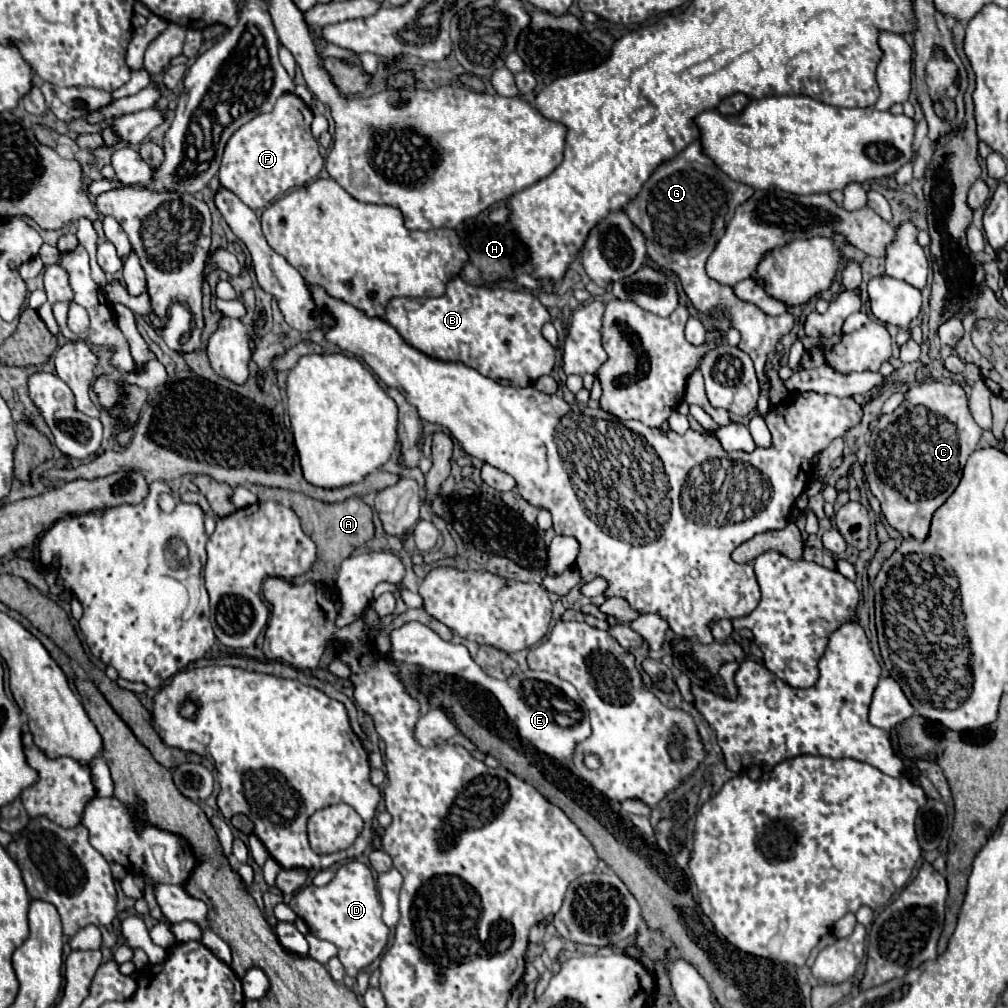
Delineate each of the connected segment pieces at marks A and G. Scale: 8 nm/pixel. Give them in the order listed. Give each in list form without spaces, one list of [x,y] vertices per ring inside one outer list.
[[[250,484],[248,488],[250,488],[250,492],[254,492],[258,496],[258,500],[272,500],[272,502],[292,508],[296,512],[296,516],[300,518],[304,532],[316,542],[318,558],[316,558],[312,570],[306,574],[306,580],[310,580],[310,582],[318,582],[322,586],[332,586],[336,582],[342,560],[348,558],[354,552],[354,548],[362,546],[364,542],[368,542],[374,536],[372,510],[360,498],[352,498],[352,502],[344,500],[344,502],[322,506],[322,508],[328,508],[328,514],[318,516],[318,504],[302,492],[292,492],[292,490],[282,490],[282,488],[266,488],[266,486],[254,486],[254,484]]]
[[[694,140],[680,156],[676,156],[670,162],[664,162],[644,182],[638,198],[628,204],[626,214],[630,222],[644,234],[648,256],[658,266],[662,266],[668,272],[674,272],[680,278],[682,290],[692,302],[692,306],[706,316],[726,314],[730,318],[730,326],[740,332],[742,336],[740,348],[752,358],[758,380],[762,384],[758,408],[748,428],[756,446],[770,448],[772,434],[766,426],[766,414],[770,410],[770,402],[766,396],[768,378],[764,374],[764,364],[768,352],[774,352],[780,338],[792,330],[794,316],[790,312],[780,316],[768,316],[756,304],[738,298],[734,288],[728,288],[728,284],[716,284],[716,280],[712,280],[706,274],[706,260],[712,254],[712,248],[716,248],[716,240],[720,240],[720,234],[724,232],[724,224],[732,220],[732,212],[736,212],[736,208],[744,204],[744,200],[752,196],[752,192],[754,192],[752,186],[736,182],[728,174],[724,174],[714,164],[714,160],[704,154],[702,142]]]

